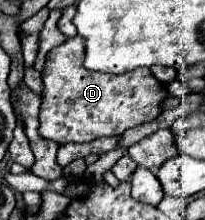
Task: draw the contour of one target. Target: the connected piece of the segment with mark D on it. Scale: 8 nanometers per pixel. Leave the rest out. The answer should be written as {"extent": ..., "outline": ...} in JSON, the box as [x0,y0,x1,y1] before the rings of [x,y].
{"extent":[40,35,168,143],"outline":[[[80,35],[66,39],[46,55],[44,99],[40,105],[40,135],[64,143],[86,143],[100,137],[116,137],[130,127],[154,121],[168,91],[148,67],[124,75],[88,71],[84,67],[84,41]]]}

